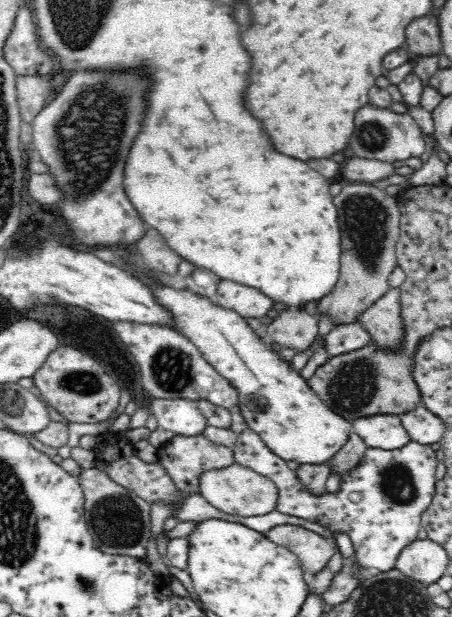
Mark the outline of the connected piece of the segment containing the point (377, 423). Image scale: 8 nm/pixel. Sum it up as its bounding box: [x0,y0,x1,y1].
[351,414,412,449]

